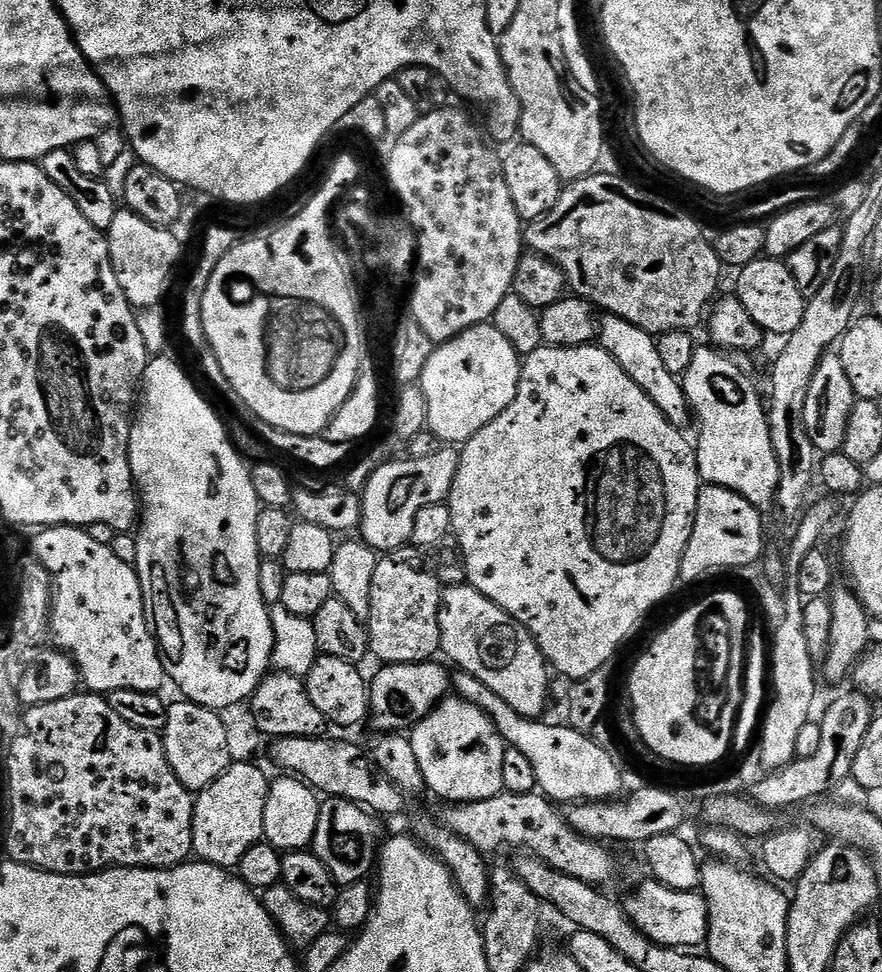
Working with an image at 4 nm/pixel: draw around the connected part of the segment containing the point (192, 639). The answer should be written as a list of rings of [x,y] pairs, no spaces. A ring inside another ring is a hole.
[[[160,354],[149,359],[144,371],[142,399],[139,401],[138,411],[135,413],[132,429],[128,435],[128,457],[132,478],[136,481],[138,500],[142,505],[142,515],[139,517],[138,531],[135,533],[138,542],[138,558],[134,567],[136,575],[141,581],[146,582],[146,596],[150,601],[150,624],[162,653],[167,679],[171,683],[173,680],[180,687],[179,695],[183,699],[207,708],[219,710],[222,707],[247,701],[260,685],[260,681],[269,675],[272,651],[275,648],[271,611],[269,605],[264,603],[262,590],[258,586],[258,570],[262,557],[258,550],[256,523],[262,505],[258,494],[254,494],[254,482],[249,465],[247,463],[244,465],[243,458],[236,453],[235,446],[228,441],[228,432],[224,429],[223,422],[216,417],[215,410],[200,397],[200,392],[192,385],[191,378],[168,357],[168,354]]]

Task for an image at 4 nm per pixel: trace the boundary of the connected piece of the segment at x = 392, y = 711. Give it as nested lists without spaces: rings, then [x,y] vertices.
[[[423,660],[421,664],[386,664],[379,669],[381,672],[376,677],[371,677],[370,724],[380,728],[376,730],[391,730],[396,734],[407,733],[449,695],[450,672],[448,676],[447,670],[436,663],[432,660]]]

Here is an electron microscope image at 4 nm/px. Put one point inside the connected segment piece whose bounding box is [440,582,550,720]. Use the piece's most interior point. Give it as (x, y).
(479, 636)

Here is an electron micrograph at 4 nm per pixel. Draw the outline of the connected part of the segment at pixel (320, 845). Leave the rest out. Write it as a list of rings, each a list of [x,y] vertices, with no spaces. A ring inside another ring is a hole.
[[[328,798],[321,803],[318,830],[314,834],[310,848],[330,870],[337,885],[353,884],[359,880],[368,880],[368,871],[375,869],[382,847],[380,836],[381,821],[368,809],[349,800]]]

